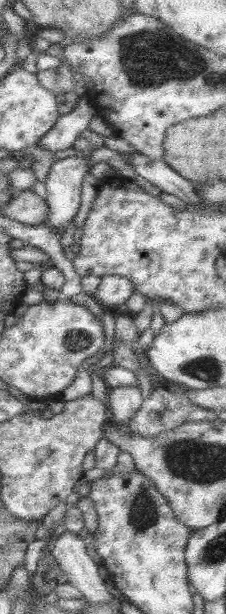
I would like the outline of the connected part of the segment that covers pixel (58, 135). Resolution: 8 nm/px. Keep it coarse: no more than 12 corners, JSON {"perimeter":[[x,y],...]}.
{"perimeter":[[85,96],[59,115],[36,145],[55,154],[72,148],[94,110]]}

